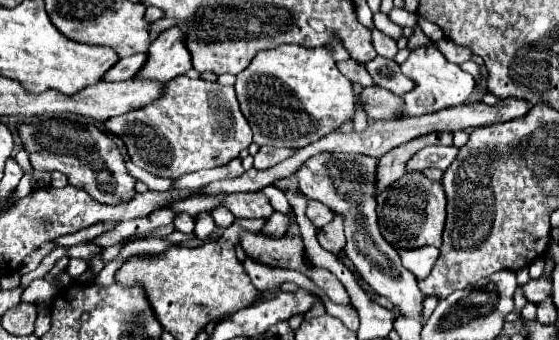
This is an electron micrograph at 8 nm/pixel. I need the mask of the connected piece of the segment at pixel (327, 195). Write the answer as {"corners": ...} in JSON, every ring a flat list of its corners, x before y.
{"corners":[[322,153,314,155,306,161,304,167,296,171,300,191,308,199,316,199,324,203,334,215,344,219,344,235,346,245,344,253,356,267,356,271,364,277,364,281,378,293,388,297,396,307,402,307,406,317,422,319,422,293,418,291,416,277,400,263,400,255,396,249,388,247,378,231,376,217,376,165,378,159,368,155,352,155,352,153]]}

